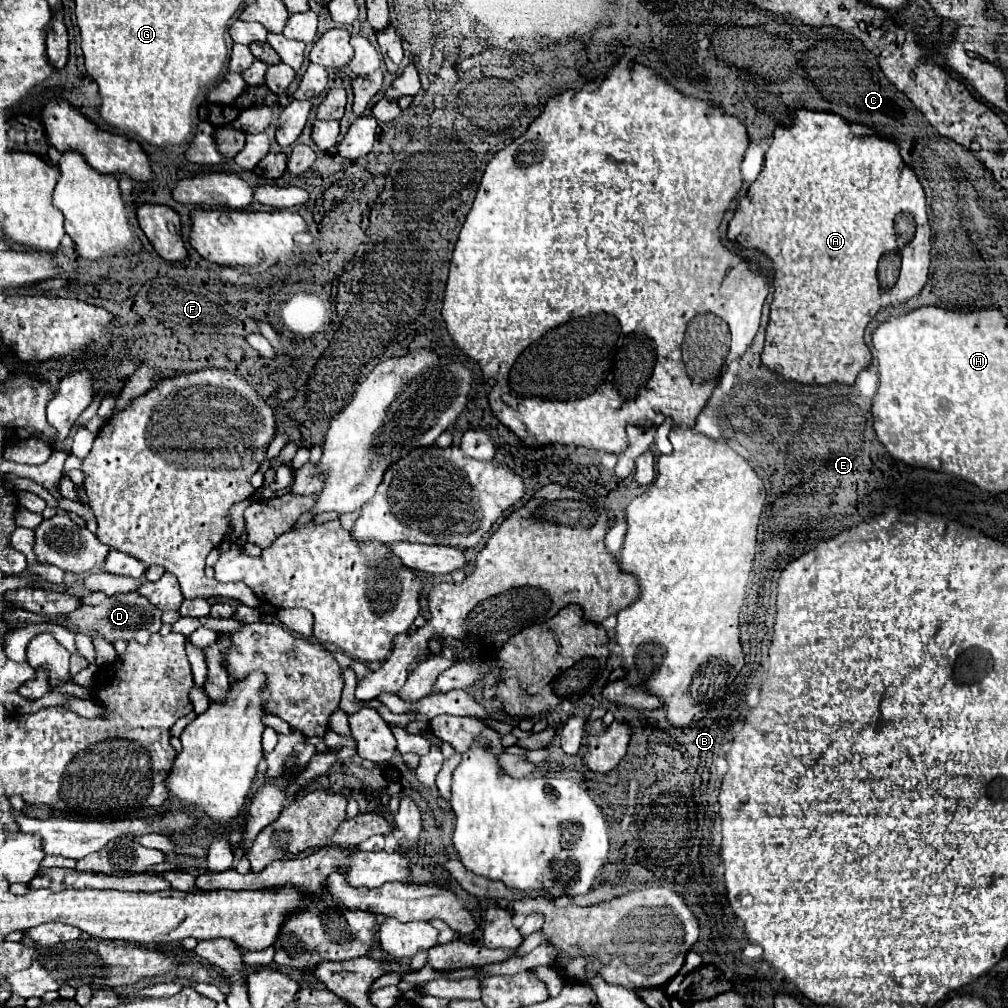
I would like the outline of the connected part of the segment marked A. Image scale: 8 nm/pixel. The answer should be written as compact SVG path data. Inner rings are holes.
M807 108L795 110L793 126L777 128L765 154L765 166L741 198L727 236L731 242L765 250L773 260L775 294L761 360L785 380L803 384L853 384L857 374L871 364L871 352L863 340L871 312L879 312L883 306L905 302L915 296L927 280L931 262L931 228L925 192L915 172L905 166L899 146L877 136L865 124L847 122L839 114ZM899 212L915 214L917 234L905 246L899 280L893 288L881 292L877 262L885 250L897 244L895 216Z

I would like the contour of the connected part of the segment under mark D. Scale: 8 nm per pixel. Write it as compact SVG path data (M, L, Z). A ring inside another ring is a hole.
M93 592L83 598L81 606L75 612L71 612L63 624L73 626L77 632L87 634L87 636L89 636L89 630L97 630L109 642L115 642L115 640L129 642L133 638L133 640L147 644L149 636L159 632L161 628L161 610L151 606L151 602L145 596L135 594L135 592L119 594L119 596L107 596L103 592Z

